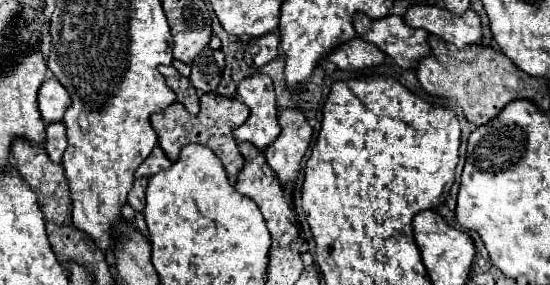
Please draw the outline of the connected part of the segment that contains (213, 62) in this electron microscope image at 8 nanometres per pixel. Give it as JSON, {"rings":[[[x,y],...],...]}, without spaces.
{"rings":[[[203,49],[195,61],[191,63],[191,75],[189,81],[191,85],[201,91],[201,93],[211,93],[217,89],[221,75],[225,69],[225,55],[223,51],[213,51],[213,49]]]}

